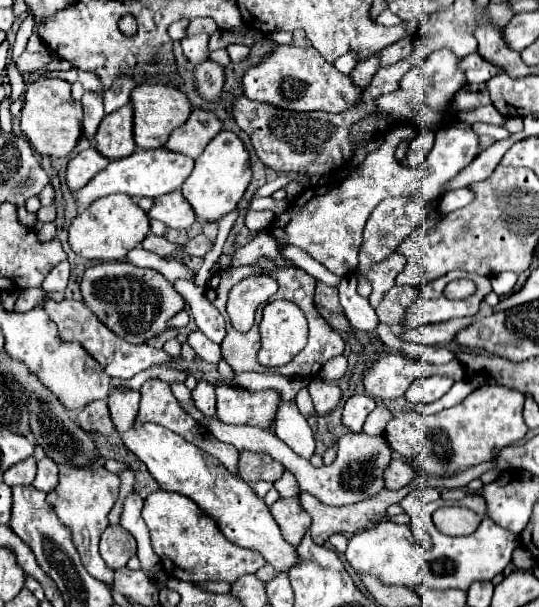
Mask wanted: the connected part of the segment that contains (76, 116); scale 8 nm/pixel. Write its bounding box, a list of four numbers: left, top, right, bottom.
[21,77,83,157]

